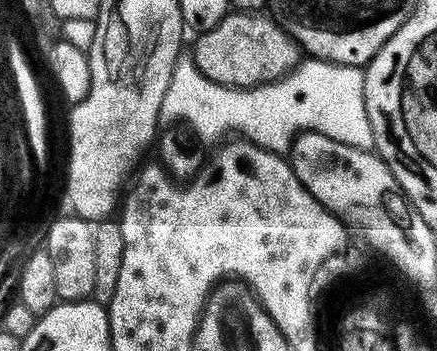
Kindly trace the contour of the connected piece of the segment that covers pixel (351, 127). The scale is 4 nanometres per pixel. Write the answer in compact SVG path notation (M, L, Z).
M180 55L173 78L162 99L160 119L169 124L185 122L200 143L215 142L228 129L243 130L242 135L260 148L286 153L295 136L305 131L319 132L343 145L372 151L376 129L369 124L364 102L364 71L358 65L335 64L307 58L279 80L253 88L229 88L205 78L194 59Z

